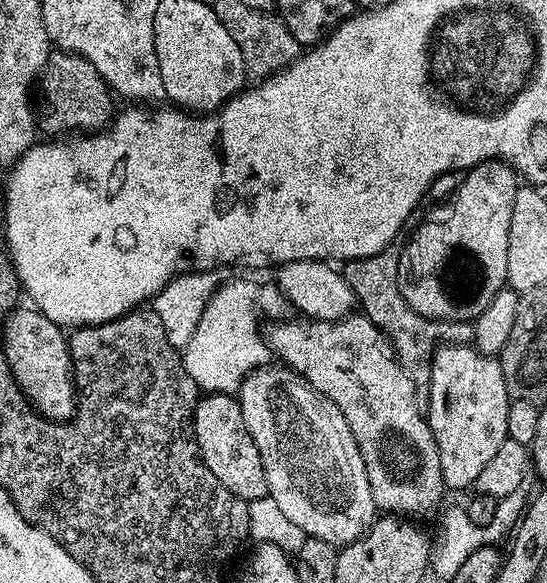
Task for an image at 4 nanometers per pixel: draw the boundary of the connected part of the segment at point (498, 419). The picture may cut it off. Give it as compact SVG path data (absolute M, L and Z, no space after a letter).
M445 344L432 359L430 410L426 419L438 446L445 489L469 488L490 463L498 446L508 439L506 414L510 397L502 366L495 356L484 356L475 347Z

